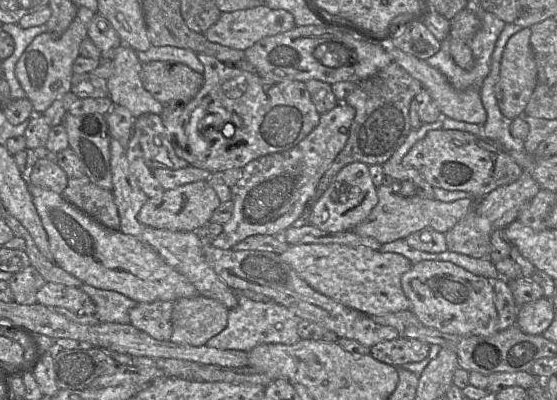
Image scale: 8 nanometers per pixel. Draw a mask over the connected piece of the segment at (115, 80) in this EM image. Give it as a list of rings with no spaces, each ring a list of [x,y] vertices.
[[[122,44],[111,61],[114,71],[107,80],[107,87],[113,104],[127,108],[134,118],[143,114],[161,115],[164,104],[157,101],[140,80],[142,63],[137,52]]]

